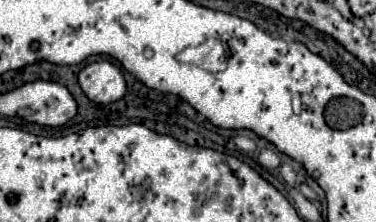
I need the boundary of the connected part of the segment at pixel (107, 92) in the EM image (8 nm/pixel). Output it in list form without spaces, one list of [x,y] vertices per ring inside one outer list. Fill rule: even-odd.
[[[106,60],[88,64],[78,74],[78,84],[88,100],[98,104],[116,102],[126,92],[126,82],[122,72]]]

